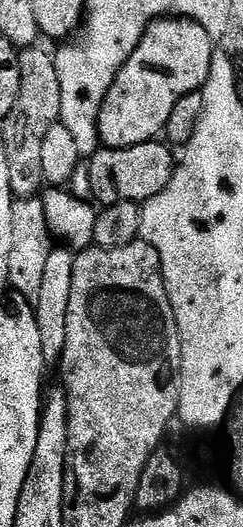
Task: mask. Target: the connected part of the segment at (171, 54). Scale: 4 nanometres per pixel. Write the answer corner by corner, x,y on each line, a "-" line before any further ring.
178,16
155,19
133,56
129,56
117,72
105,96
105,104
101,104
100,143
116,150
156,141
164,133
177,102
187,93
202,91
209,76
212,53
213,39
201,24

